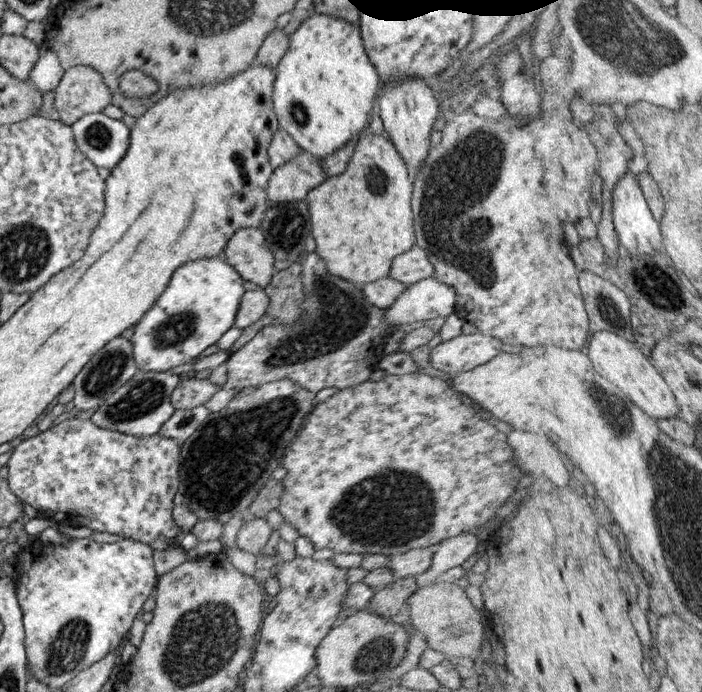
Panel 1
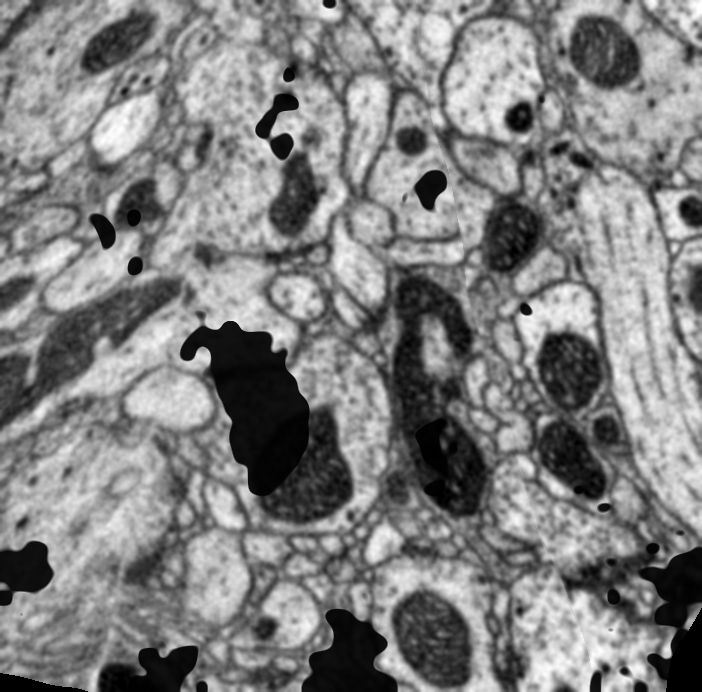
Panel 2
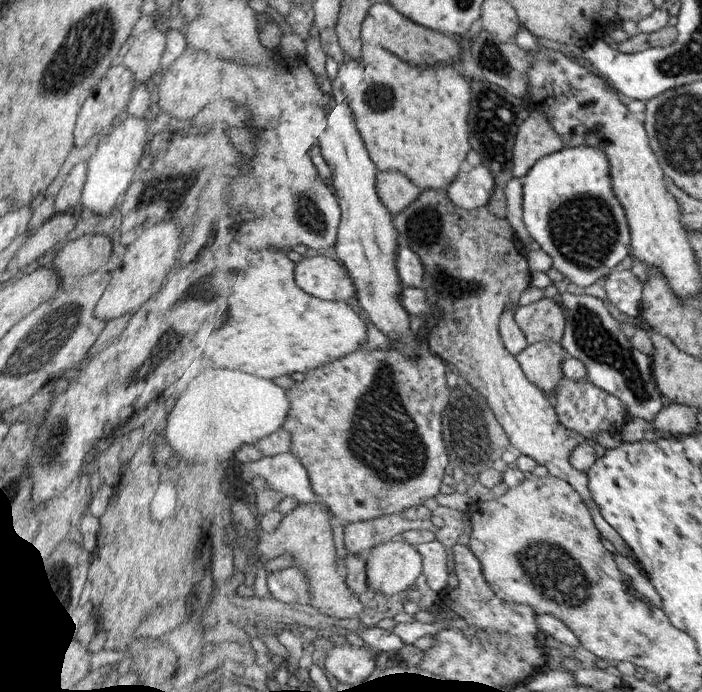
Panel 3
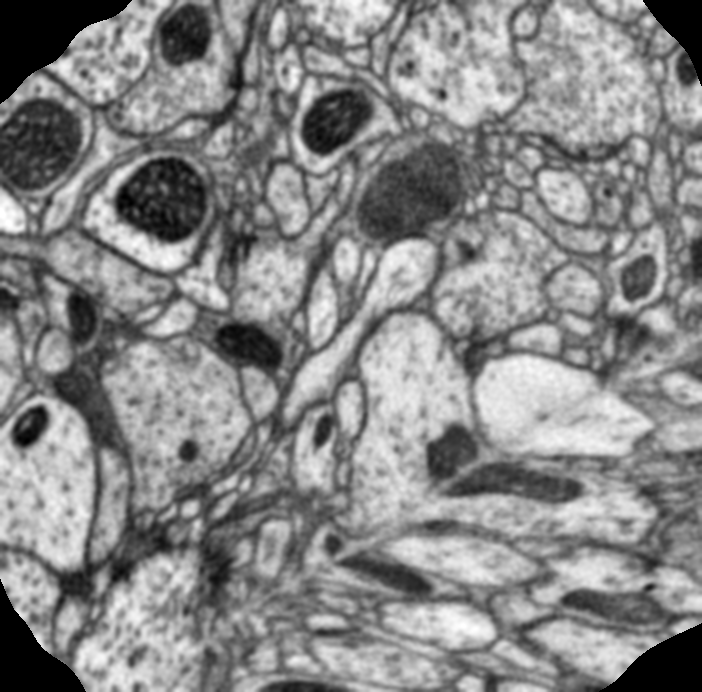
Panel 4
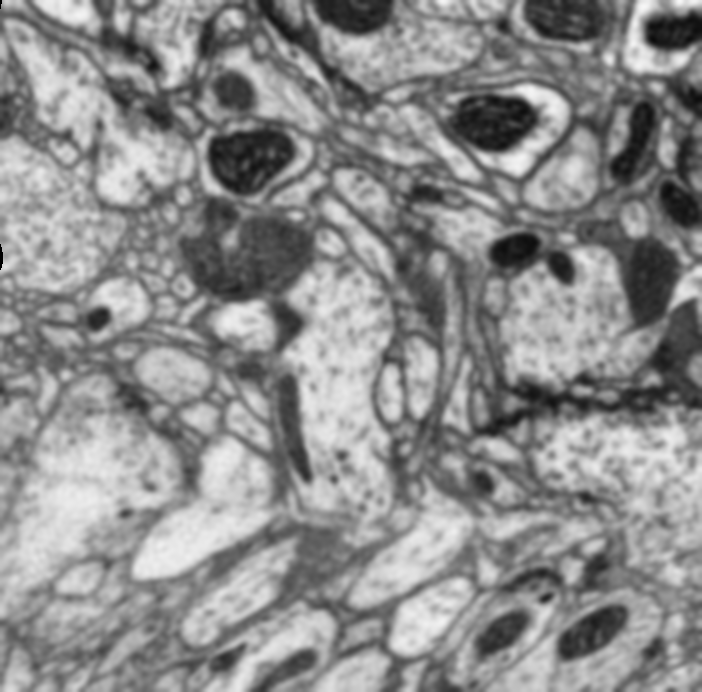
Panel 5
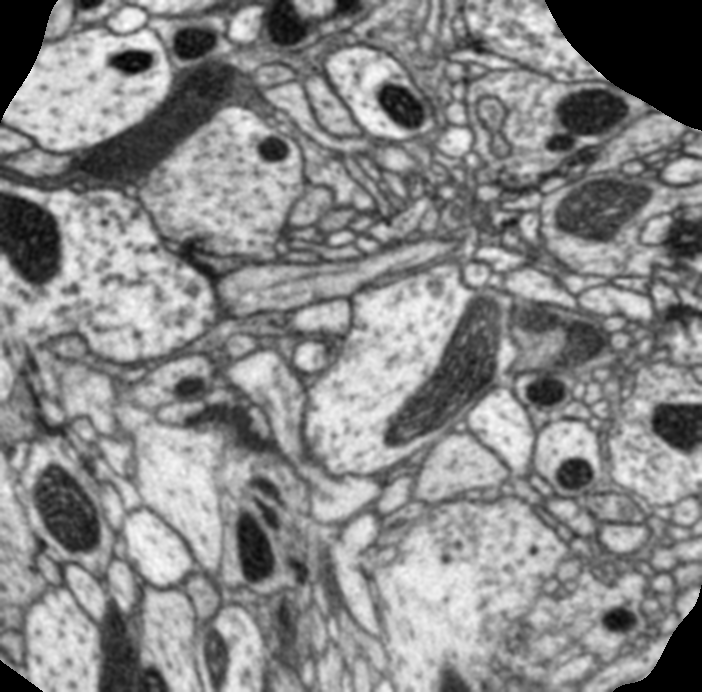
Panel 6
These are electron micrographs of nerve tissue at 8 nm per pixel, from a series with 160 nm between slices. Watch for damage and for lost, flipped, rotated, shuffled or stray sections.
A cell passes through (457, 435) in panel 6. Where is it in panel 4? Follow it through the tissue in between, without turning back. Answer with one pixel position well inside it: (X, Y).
(575, 290)

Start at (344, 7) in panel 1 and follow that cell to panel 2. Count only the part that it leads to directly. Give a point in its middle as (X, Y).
(514, 3)

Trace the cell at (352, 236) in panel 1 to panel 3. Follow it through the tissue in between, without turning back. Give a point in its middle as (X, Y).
(419, 119)

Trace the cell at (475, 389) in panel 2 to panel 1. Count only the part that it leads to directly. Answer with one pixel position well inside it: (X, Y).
(328, 347)

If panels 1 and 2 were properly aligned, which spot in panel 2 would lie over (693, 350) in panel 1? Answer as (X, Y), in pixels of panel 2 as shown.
(40, 232)

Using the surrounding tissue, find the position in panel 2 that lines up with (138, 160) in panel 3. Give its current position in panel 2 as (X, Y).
(139, 153)

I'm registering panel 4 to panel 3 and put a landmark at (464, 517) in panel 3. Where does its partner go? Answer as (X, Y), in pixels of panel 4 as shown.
(487, 153)

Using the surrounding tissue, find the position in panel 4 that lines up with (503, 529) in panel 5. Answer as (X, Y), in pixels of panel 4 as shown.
(331, 571)

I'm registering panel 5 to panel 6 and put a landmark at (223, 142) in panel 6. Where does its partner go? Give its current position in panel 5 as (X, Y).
(606, 296)

